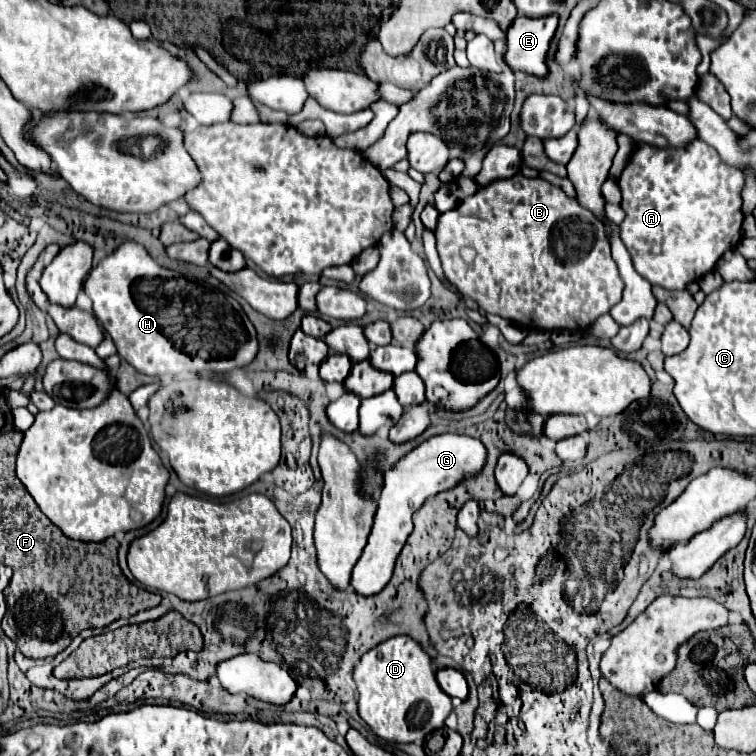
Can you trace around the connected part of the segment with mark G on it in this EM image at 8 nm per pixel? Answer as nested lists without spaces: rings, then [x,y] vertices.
[[[443,433],[423,441],[417,449],[405,455],[393,469],[383,477],[383,491],[379,497],[379,507],[375,513],[375,525],[371,529],[367,547],[357,561],[351,577],[351,585],[357,593],[369,597],[379,593],[391,579],[395,559],[403,549],[405,539],[413,529],[413,513],[431,497],[457,485],[465,475],[475,475],[485,465],[487,451],[479,439],[465,437],[459,433]]]

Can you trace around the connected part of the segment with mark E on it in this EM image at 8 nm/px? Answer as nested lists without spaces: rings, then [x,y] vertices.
[[[519,15],[507,31],[507,51],[503,61],[513,73],[525,73],[537,79],[547,77],[547,53],[555,31],[557,15],[539,19]]]

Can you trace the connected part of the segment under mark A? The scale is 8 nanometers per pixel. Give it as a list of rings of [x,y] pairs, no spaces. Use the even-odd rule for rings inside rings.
[[[697,139],[685,149],[657,149],[653,145],[637,145],[629,155],[627,165],[619,177],[623,195],[621,207],[627,213],[621,223],[621,241],[625,243],[633,265],[651,285],[663,289],[685,289],[687,283],[699,281],[705,273],[713,271],[719,257],[733,249],[741,239],[741,187],[743,175],[739,169],[725,165],[717,157],[717,149]]]

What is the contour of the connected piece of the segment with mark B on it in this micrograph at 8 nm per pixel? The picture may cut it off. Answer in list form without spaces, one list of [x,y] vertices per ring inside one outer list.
[[[513,175],[485,185],[457,209],[439,215],[435,237],[445,277],[465,297],[475,299],[487,313],[523,327],[585,331],[621,299],[623,281],[611,257],[603,223],[575,197],[565,195],[559,187],[541,177],[527,179],[523,175]]]

